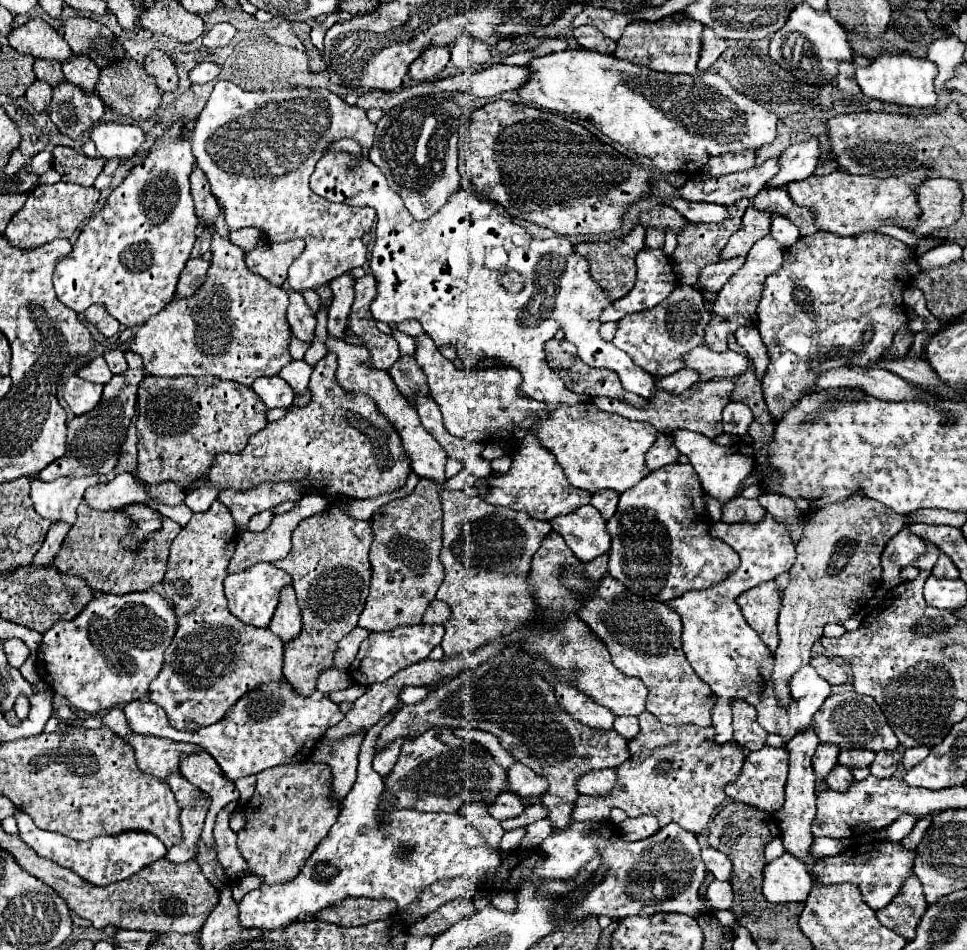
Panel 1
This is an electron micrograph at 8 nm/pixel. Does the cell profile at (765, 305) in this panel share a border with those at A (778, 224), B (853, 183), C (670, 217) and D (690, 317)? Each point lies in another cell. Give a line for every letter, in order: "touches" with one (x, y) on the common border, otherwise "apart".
A: touches (792, 245)
B: touches (844, 235)
C: apart
D: apart

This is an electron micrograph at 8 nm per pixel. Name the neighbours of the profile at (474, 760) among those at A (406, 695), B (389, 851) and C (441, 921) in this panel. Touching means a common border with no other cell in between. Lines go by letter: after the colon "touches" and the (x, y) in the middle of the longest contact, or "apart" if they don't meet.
A: apart
B: touches (422, 811)
C: apart

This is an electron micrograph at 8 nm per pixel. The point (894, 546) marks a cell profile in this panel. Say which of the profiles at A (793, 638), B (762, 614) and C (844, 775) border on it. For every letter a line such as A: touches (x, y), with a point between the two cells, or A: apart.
A: touches (883, 550)
B: apart
C: apart

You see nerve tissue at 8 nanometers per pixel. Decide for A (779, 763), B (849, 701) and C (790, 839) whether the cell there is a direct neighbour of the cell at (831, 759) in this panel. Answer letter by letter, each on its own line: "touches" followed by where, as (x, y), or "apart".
A: apart
B: touches (832, 743)
C: touches (811, 760)

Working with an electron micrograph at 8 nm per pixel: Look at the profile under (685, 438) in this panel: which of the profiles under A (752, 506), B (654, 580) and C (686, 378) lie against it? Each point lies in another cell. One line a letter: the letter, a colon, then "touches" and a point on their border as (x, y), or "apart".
A: touches (731, 499)
B: touches (698, 477)
C: apart

